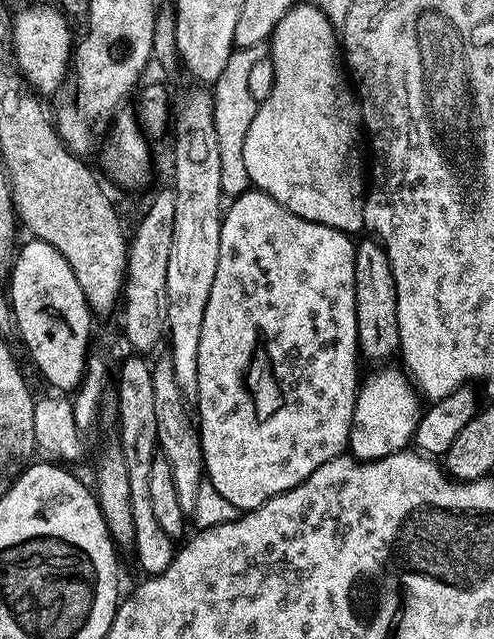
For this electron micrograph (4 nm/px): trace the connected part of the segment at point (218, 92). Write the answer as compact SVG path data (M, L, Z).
M264 45L234 49L227 63L224 64L223 71L213 83L211 103L221 154L221 190L225 194L229 193L231 188L231 176L239 176L240 187L238 189L240 191L244 192L251 186L249 169L246 166L245 140L247 128L250 127L259 104L251 96L248 87L248 73L251 72L251 65L255 64L256 60L266 57L266 54L267 50Z

